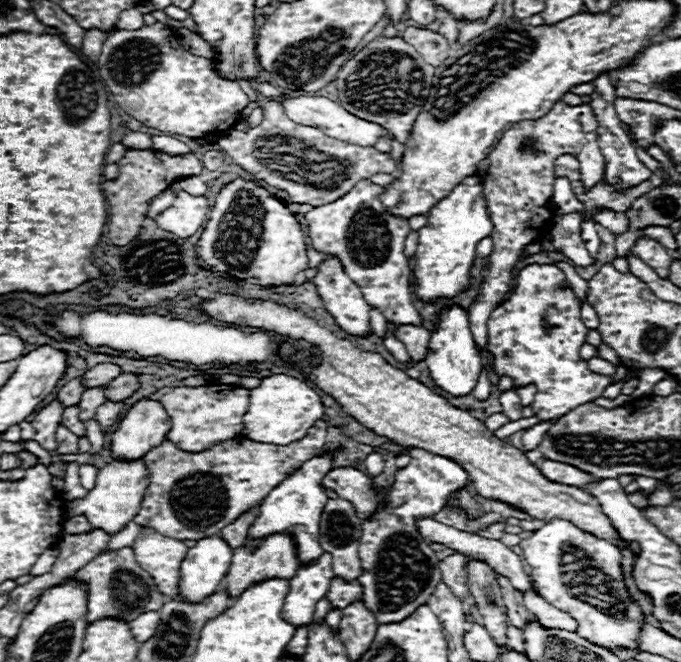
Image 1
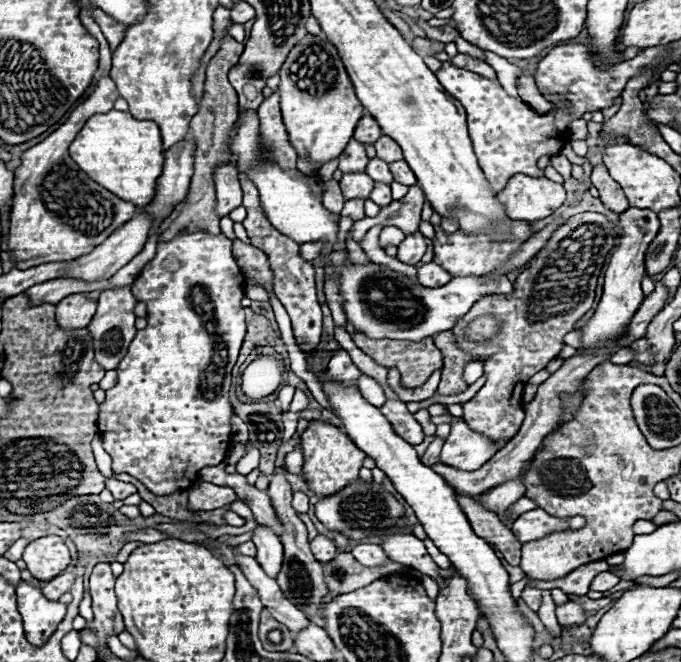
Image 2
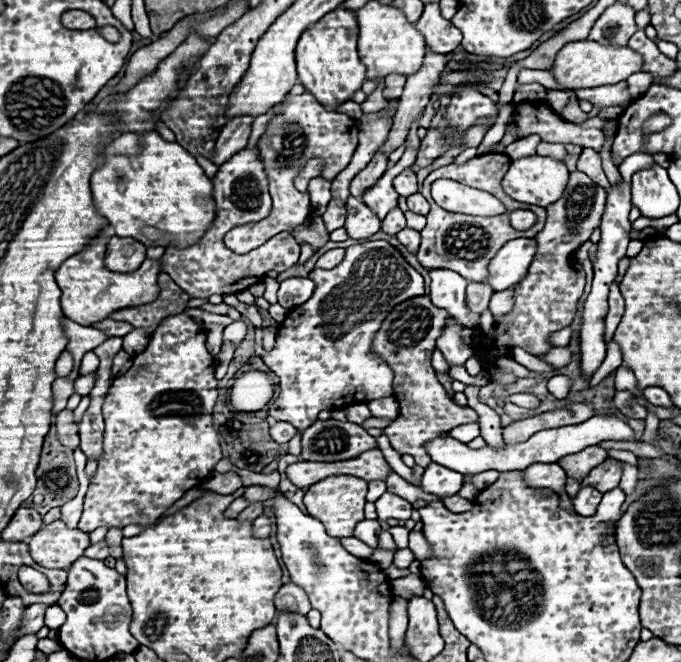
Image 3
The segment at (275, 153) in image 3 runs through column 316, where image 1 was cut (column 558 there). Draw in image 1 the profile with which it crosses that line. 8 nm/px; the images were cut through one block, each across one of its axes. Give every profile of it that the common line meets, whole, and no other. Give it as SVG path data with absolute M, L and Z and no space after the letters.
M556 102L554 110L546 114L546 118L538 118L534 122L518 122L506 130L500 138L496 148L490 152L490 168L482 174L484 182L484 196L490 220L494 222L492 240L494 250L488 256L490 270L484 272L482 282L482 298L474 302L470 308L470 324L472 334L478 346L482 346L482 356L490 362L492 356L484 350L488 334L486 334L486 320L490 312L498 306L498 300L510 290L514 274L510 272L512 266L518 262L522 248L528 242L540 240L546 236L546 228L550 226L552 214L548 208L548 198L552 196L554 176L554 162L562 154L572 154L580 160L582 166L582 180L586 186L594 186L598 178L604 174L604 156L598 146L598 122L588 104L568 106L564 102Z

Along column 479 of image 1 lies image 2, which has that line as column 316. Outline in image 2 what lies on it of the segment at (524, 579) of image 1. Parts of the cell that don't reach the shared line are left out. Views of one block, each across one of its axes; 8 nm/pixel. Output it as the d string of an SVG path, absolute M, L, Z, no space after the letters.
M318 534L316 538L310 540L310 548L312 548L316 560L322 562L322 564L324 564L324 562L330 562L330 560L336 556L336 546L334 546L334 542L332 542L330 538L322 536L322 534Z

